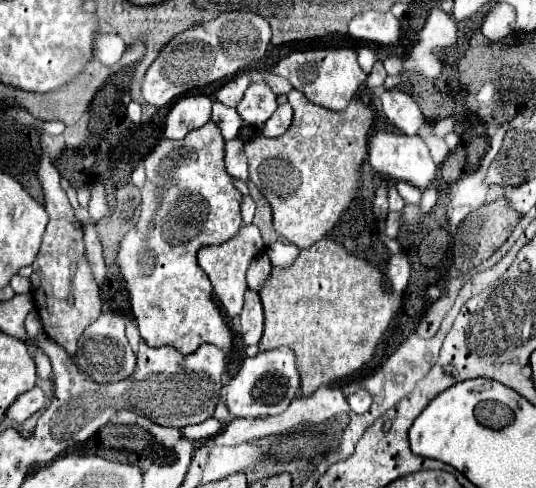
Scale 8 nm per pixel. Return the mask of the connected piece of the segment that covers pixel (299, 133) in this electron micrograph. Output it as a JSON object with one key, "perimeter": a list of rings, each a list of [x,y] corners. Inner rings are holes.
{"perimeter":[[[298,90],[288,92],[288,102],[294,108],[294,122],[290,130],[280,138],[258,136],[246,144],[248,174],[250,180],[260,188],[260,192],[272,206],[276,232],[282,234],[288,242],[296,244],[298,248],[308,248],[318,240],[322,240],[326,232],[334,228],[340,214],[348,208],[348,204],[354,198],[354,192],[358,190],[358,180],[360,180],[358,168],[366,156],[364,134],[368,140],[368,130],[372,126],[372,110],[362,104],[360,96],[354,96],[344,112],[326,110],[322,106],[312,104]]]}

